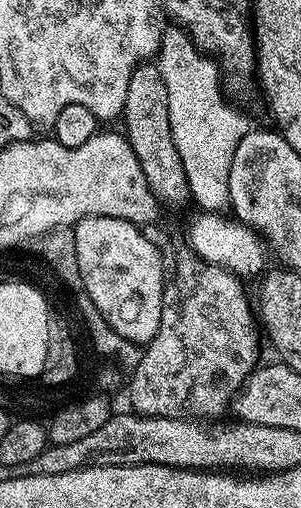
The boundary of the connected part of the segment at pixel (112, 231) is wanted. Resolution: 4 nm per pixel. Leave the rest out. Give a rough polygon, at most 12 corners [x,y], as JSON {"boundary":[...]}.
{"boundary":[[123,218],[71,229],[79,274],[115,334],[159,330],[162,249]]}

